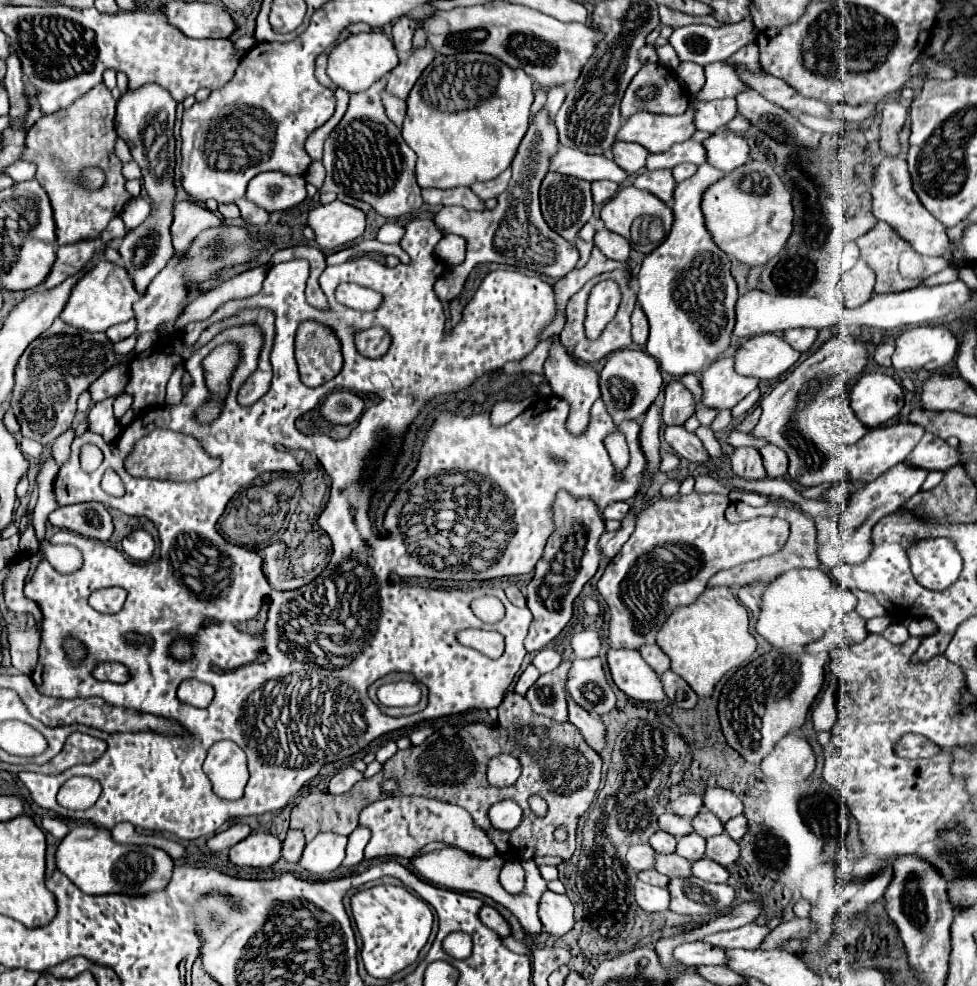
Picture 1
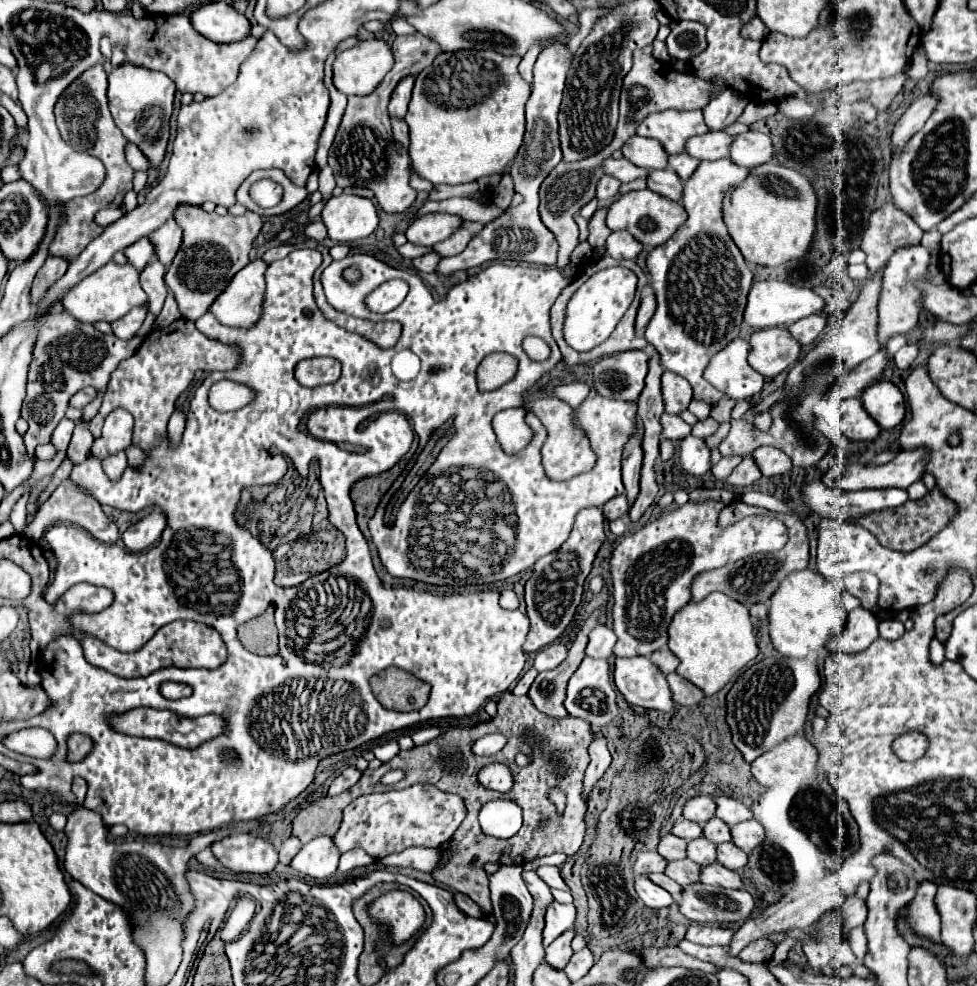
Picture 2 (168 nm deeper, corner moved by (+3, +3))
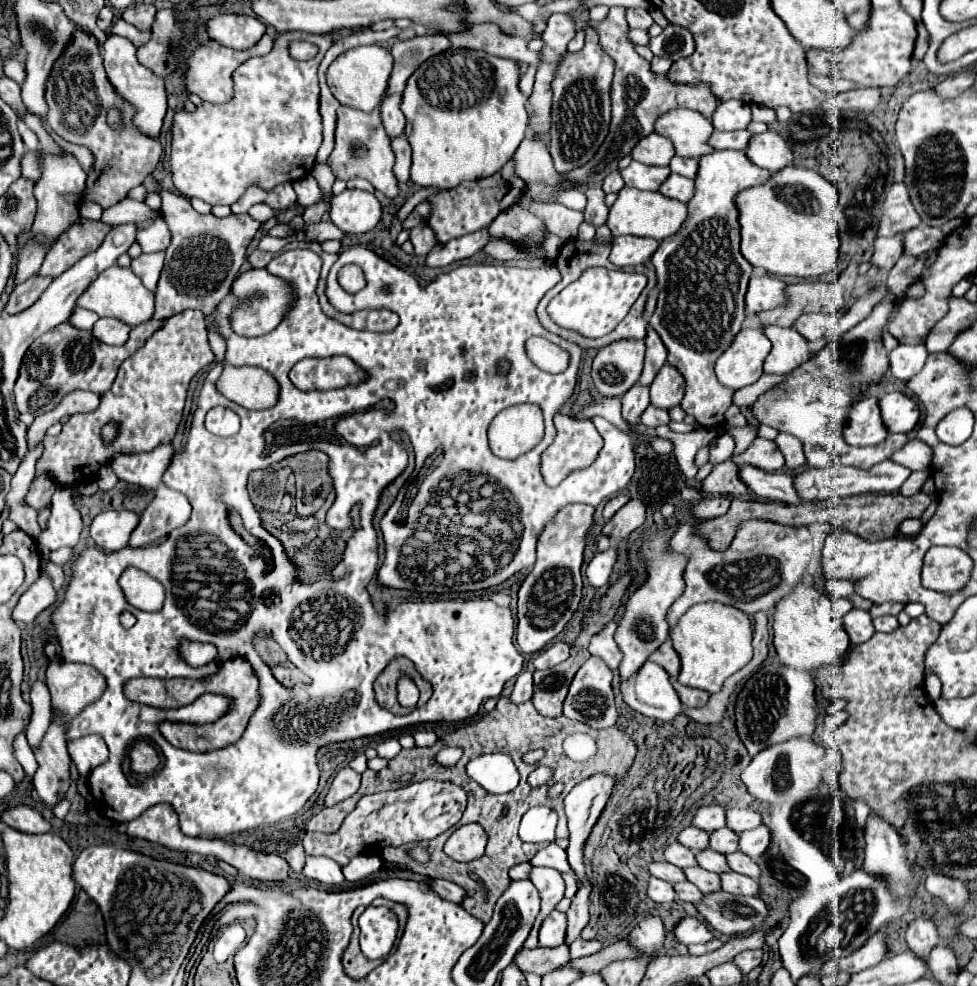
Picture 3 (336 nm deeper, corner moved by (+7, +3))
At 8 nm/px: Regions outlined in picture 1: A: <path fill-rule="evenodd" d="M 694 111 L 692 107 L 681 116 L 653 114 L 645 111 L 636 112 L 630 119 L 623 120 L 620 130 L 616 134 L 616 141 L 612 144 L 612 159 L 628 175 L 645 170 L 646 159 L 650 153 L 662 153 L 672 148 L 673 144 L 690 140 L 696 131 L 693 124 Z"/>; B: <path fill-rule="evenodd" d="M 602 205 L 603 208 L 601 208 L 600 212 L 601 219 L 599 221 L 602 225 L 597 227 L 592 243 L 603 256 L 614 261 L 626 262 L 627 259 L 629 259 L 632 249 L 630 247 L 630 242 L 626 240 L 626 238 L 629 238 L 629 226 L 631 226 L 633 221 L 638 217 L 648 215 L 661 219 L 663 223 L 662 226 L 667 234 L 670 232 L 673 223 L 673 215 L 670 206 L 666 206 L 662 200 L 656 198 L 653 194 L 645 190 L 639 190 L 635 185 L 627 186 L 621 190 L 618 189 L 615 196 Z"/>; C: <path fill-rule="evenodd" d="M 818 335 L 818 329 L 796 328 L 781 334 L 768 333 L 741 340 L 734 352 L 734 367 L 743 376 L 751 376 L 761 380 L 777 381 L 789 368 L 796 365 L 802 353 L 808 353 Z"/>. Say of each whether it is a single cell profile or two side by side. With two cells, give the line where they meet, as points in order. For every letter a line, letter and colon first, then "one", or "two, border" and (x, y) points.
A: two, border (616, 141), (622, 140), (639, 143), (650, 152)
B: two, border (601, 225), (613, 231), (625, 238)
C: two, border (781, 334), (792, 347), (801, 353)

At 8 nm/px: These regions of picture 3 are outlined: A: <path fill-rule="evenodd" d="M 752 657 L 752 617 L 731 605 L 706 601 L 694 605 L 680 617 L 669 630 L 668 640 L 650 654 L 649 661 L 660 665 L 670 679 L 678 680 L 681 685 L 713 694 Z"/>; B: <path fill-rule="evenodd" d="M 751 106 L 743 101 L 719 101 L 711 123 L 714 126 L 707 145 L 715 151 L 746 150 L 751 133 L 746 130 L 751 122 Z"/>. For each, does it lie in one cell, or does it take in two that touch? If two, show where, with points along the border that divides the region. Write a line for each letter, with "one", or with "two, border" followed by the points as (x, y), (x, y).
A: two, border (669, 638), (671, 647), (678, 655), (680, 661), (677, 678)
B: two, border (715, 130), (730, 130), (745, 130)

